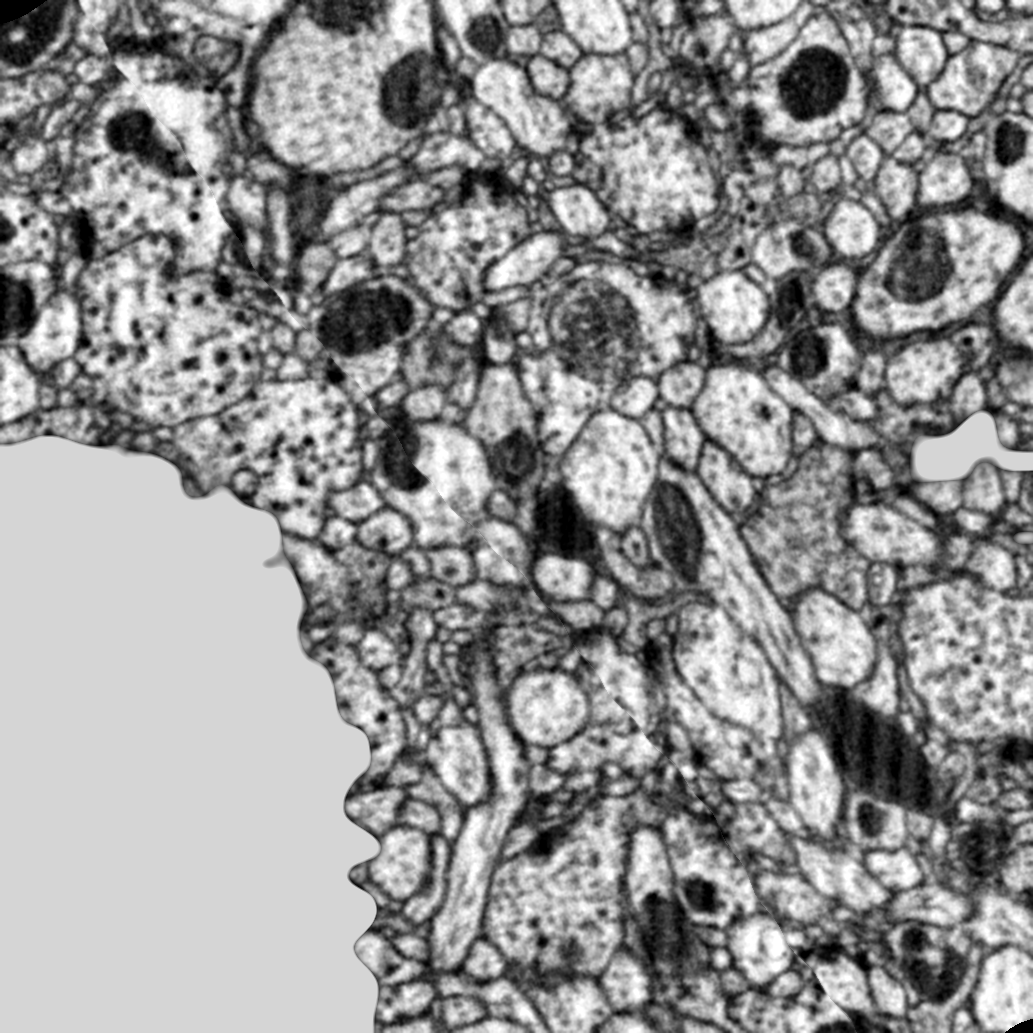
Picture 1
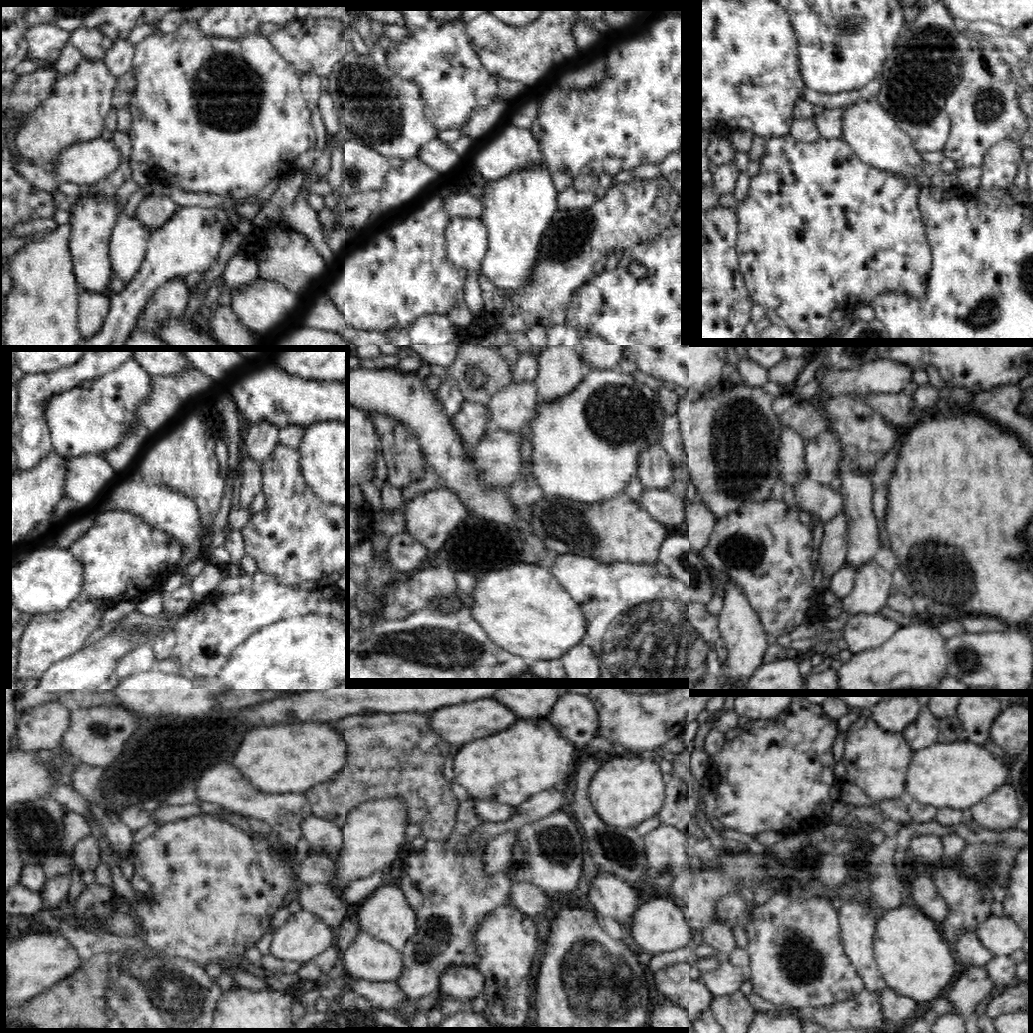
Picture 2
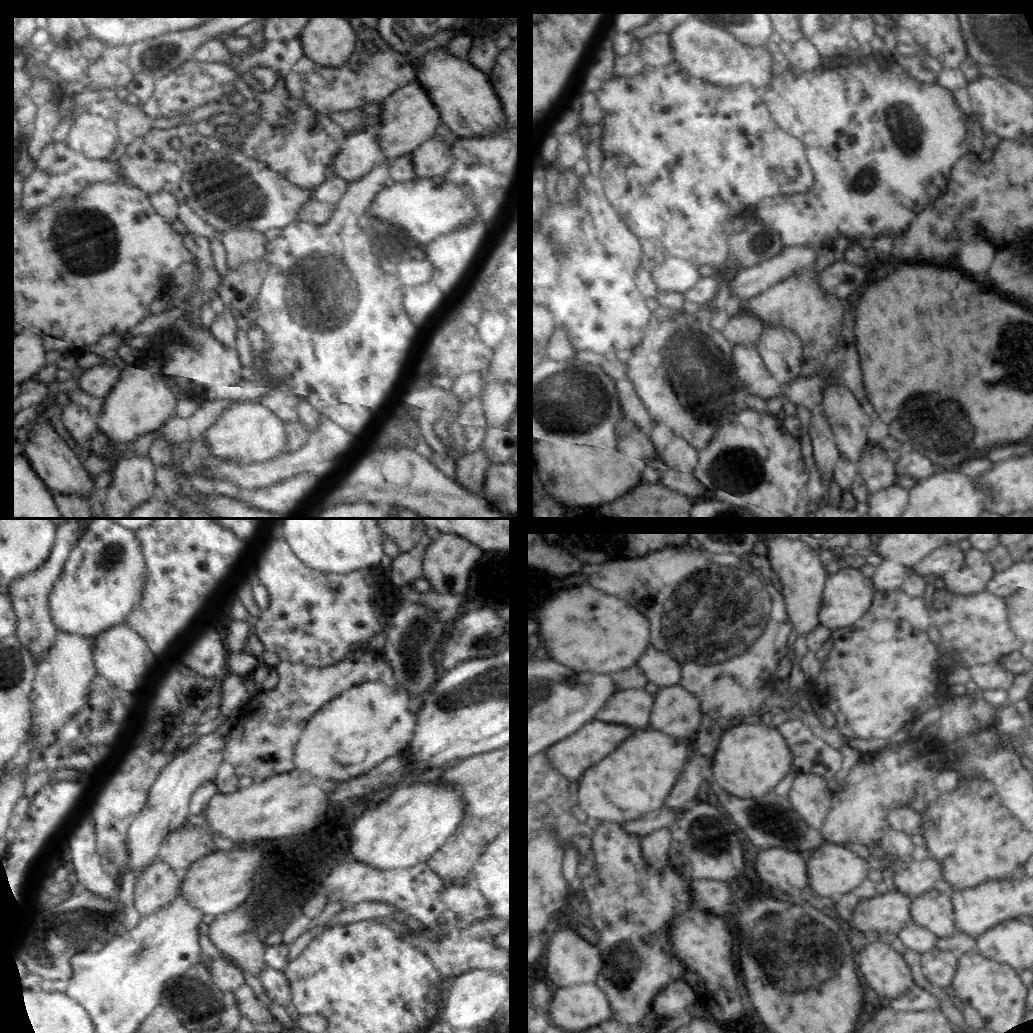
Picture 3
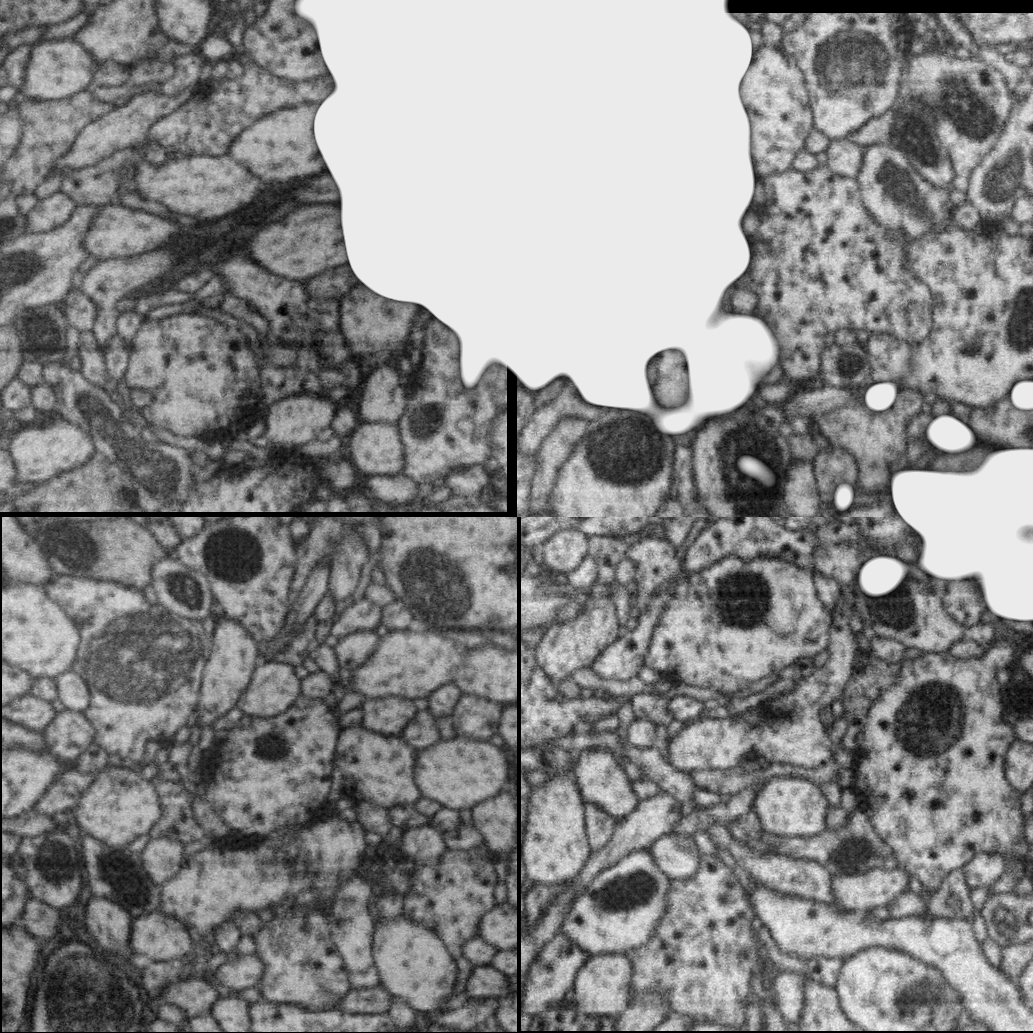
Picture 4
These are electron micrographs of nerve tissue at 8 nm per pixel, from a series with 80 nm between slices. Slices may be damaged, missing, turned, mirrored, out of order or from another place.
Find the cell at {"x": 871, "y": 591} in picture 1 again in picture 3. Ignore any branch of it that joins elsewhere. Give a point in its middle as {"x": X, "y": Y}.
{"x": 470, "y": 904}

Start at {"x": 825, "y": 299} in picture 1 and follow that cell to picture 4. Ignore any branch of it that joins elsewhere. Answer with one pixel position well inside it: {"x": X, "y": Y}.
{"x": 111, "y": 925}

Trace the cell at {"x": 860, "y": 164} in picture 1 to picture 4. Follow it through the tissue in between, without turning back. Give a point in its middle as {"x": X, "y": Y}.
{"x": 242, "y": 973}

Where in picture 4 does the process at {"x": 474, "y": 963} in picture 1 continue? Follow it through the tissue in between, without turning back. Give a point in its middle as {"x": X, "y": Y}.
{"x": 678, "y": 857}

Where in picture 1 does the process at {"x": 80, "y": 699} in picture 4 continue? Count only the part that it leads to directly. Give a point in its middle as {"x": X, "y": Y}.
{"x": 633, "y": 397}

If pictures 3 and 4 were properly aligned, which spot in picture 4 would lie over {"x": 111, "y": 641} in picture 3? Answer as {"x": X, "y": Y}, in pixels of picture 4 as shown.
{"x": 593, "y": 962}

